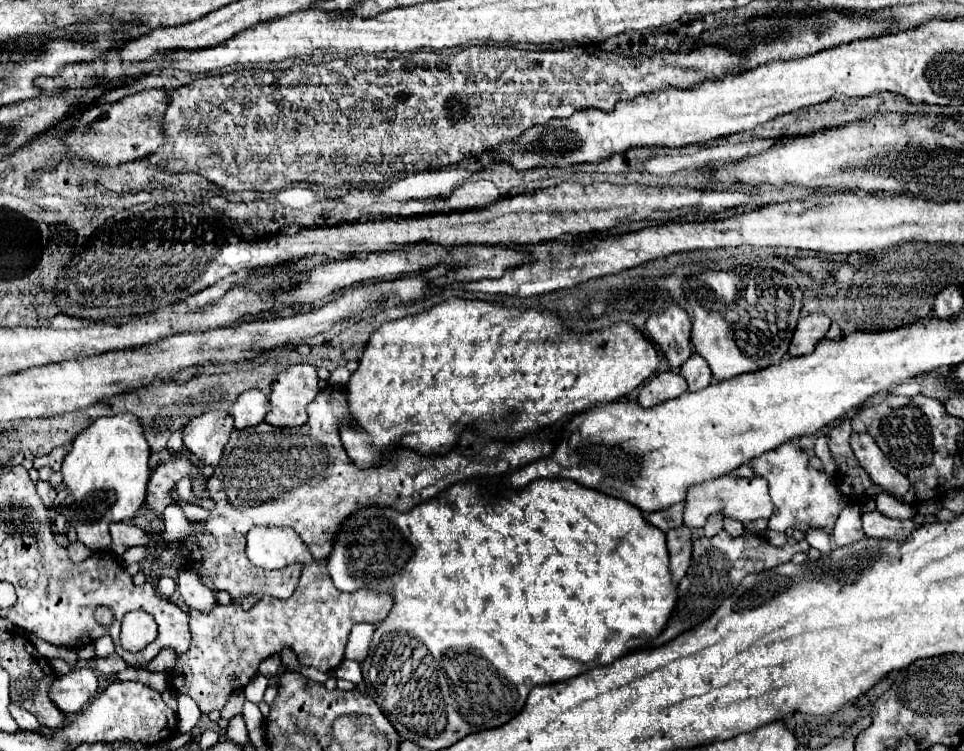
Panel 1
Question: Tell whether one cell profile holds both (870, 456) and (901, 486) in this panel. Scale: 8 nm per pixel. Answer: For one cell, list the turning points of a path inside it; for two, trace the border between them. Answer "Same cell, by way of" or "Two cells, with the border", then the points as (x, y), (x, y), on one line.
Same cell, by way of (882, 473)

